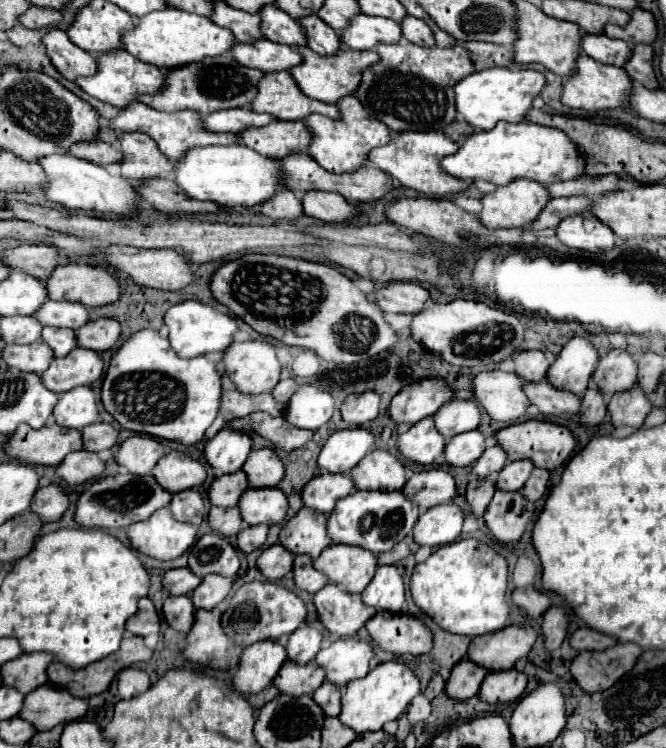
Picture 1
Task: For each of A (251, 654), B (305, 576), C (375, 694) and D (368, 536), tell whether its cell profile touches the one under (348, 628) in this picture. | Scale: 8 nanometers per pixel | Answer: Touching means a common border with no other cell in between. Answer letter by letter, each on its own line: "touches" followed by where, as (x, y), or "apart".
A: apart
B: touches (321, 588)
C: apart
D: apart

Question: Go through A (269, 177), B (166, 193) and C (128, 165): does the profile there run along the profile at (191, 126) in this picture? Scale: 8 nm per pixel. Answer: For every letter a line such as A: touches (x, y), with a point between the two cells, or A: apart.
A: touches (203, 146)
B: apart
C: touches (153, 141)

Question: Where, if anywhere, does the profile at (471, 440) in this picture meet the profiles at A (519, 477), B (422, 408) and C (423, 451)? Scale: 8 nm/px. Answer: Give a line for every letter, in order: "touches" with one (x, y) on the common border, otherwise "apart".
A: apart
B: apart
C: touches (444, 448)

